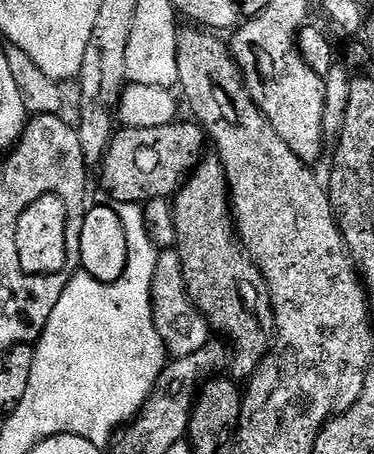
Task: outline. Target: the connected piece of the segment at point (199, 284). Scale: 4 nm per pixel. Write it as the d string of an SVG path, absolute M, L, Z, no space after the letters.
M204 159L197 166L172 201L175 240L181 243L179 254L185 267L185 284L189 287L189 295L204 313L210 329L217 331L218 328L222 332L218 333L231 341L235 355L231 362L232 379L245 382L256 374L257 367L269 355L275 343L264 332L264 327L267 328L269 324L269 302L264 296L267 283L241 243L233 218L225 170L216 159L209 159Z

